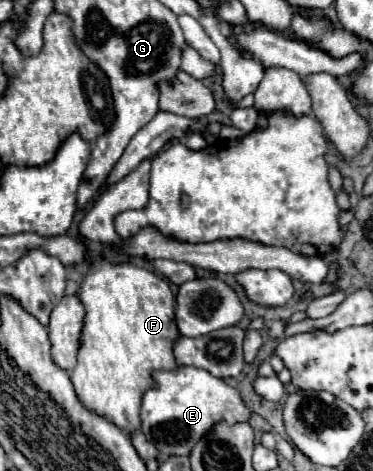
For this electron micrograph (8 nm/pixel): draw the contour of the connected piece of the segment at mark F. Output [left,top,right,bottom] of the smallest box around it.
[70,260,180,434]

